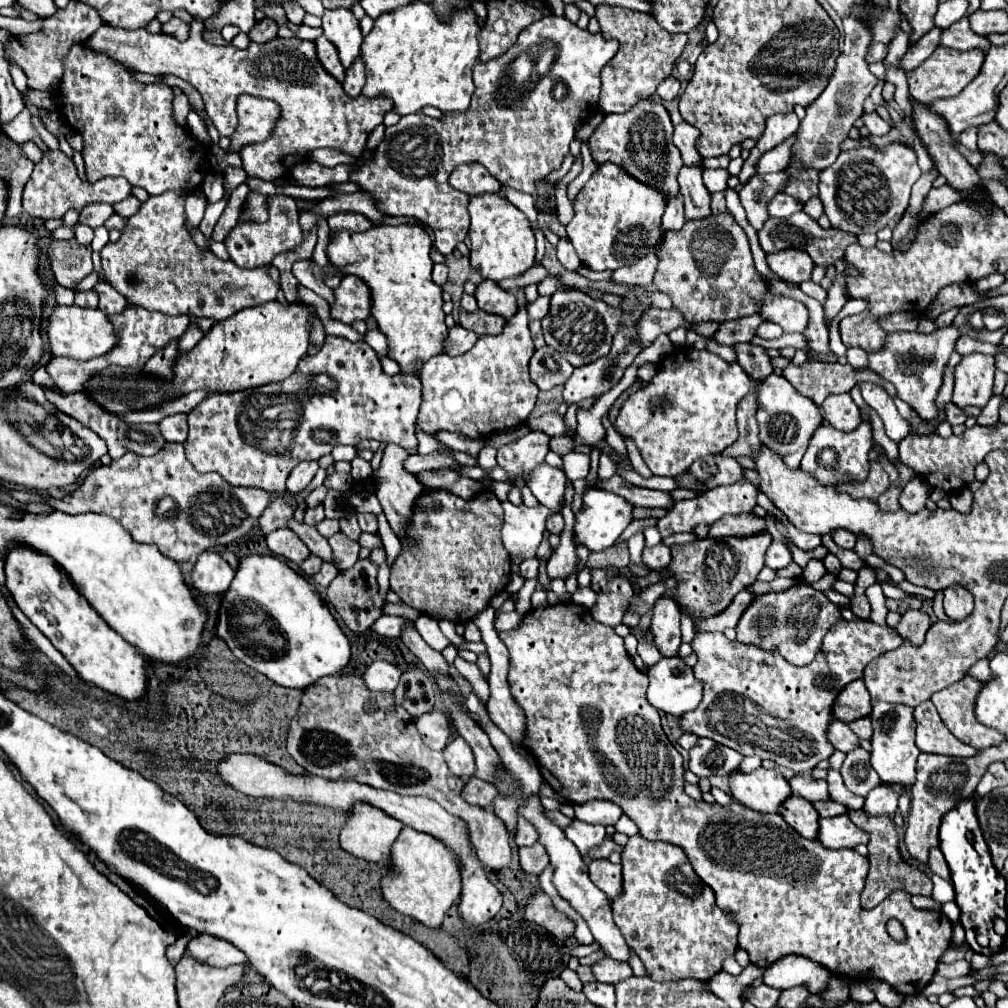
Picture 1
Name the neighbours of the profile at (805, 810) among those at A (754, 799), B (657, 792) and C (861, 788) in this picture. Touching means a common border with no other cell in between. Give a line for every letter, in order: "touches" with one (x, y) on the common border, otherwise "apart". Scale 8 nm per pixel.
A: touches (783, 802)
B: touches (794, 829)
C: apart

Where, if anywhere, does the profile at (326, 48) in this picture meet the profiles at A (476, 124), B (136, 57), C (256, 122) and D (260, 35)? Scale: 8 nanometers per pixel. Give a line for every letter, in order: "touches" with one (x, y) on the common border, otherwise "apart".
A: apart
B: touches (324, 67)
C: apart
D: apart

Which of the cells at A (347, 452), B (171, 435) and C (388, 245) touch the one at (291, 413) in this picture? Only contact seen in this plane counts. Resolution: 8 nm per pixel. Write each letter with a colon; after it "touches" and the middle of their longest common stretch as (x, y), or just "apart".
A: touches (341, 444)
B: touches (188, 429)
C: touches (408, 373)

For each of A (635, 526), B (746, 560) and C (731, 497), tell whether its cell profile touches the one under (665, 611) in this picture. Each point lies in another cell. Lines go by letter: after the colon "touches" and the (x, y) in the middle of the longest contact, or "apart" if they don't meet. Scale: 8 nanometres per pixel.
A: apart
B: touches (673, 601)
C: apart

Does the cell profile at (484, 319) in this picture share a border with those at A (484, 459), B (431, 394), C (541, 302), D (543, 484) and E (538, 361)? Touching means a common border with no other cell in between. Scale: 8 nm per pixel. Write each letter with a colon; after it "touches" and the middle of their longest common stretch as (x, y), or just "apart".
A: apart
B: touches (495, 334)
C: apart
D: apart
E: apart

